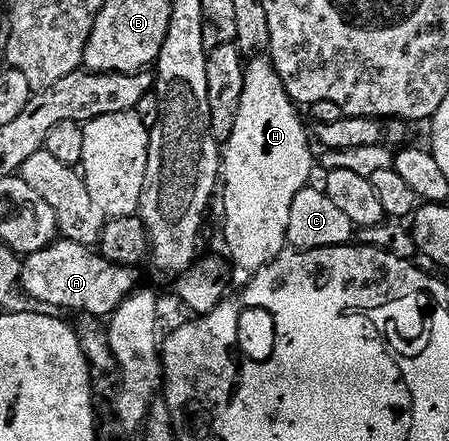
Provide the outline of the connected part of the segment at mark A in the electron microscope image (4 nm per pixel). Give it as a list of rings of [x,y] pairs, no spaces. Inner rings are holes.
[[[56,239],[41,251],[26,254],[22,258],[18,284],[33,300],[43,304],[40,306],[50,307],[55,311],[76,309],[83,313],[79,315],[107,319],[140,284],[135,272],[130,265],[118,265],[105,259],[94,248]]]

